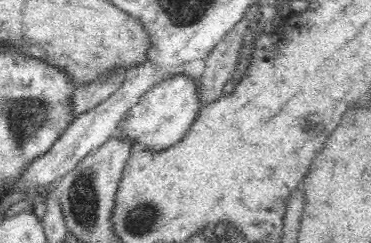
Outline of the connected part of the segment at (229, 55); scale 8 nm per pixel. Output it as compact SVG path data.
M247 16L212 49L204 59L204 72L197 79L200 105L207 105L223 95L223 87L231 82L237 59L243 47L243 34L249 25Z

